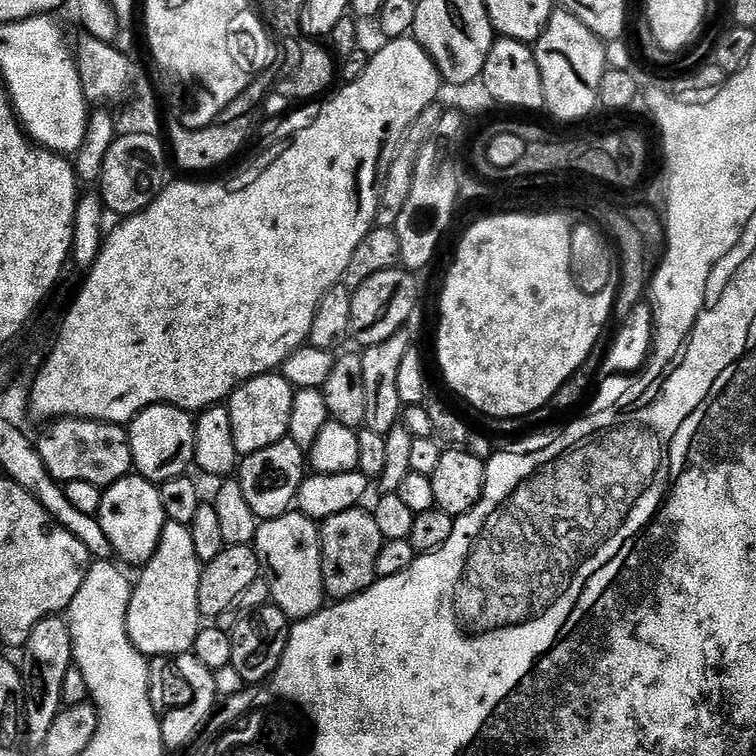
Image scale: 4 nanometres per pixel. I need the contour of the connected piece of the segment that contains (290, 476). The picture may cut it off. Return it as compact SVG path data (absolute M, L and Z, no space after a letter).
M291 438L278 440L265 449L245 455L238 464L242 494L246 494L246 503L250 505L250 510L254 510L257 521L260 522L278 518L293 507L296 491L305 475L305 449Z

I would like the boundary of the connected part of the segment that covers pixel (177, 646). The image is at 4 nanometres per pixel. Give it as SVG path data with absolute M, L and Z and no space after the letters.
M165 521L162 534L159 536L159 544L155 548L155 552L145 565L141 567L141 572L138 582L135 581L132 590L131 600L128 603L127 608L127 634L131 639L132 644L136 648L136 651L142 653L146 658L175 658L179 654L187 654L191 651L198 632L202 627L202 621L200 621L200 588L202 589L202 564L198 561L195 550L195 542L191 529L182 523L176 523L172 521Z

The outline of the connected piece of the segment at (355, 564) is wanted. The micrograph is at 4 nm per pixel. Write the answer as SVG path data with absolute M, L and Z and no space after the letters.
M357 506L334 514L319 525L320 529L320 565L324 591L333 601L347 600L371 586L377 579L376 559L380 547L384 544L384 535L378 530L371 511Z

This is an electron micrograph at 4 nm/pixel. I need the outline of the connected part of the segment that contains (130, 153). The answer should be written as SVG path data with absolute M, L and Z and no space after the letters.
M130 134L129 136L117 136L113 140L110 150L106 150L106 158L102 162L102 170L98 181L98 195L103 201L103 207L110 213L117 212L117 217L127 218L148 208L156 199L158 193L166 183L164 177L164 156L166 160L166 148L160 136L147 136L146 134Z

